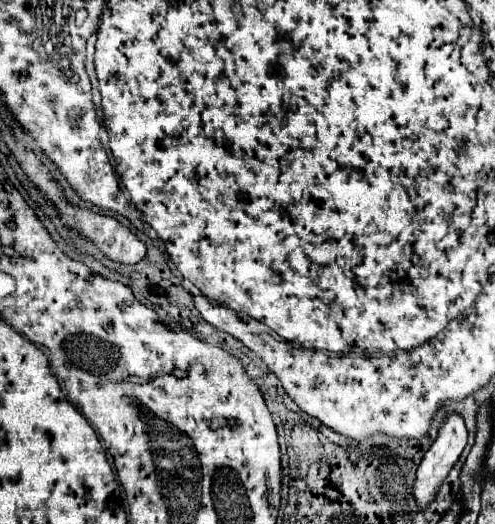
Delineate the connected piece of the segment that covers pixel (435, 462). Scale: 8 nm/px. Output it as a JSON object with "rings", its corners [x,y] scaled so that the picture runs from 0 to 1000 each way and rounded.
{"rings":[[[923,786],[903,790],[903,798],[891,809],[883,840],[859,863],[842,893],[834,947],[846,969],[859,969],[879,950],[891,920],[907,905],[911,889],[923,882],[939,847],[943,847],[943,817],[935,798]]]}

